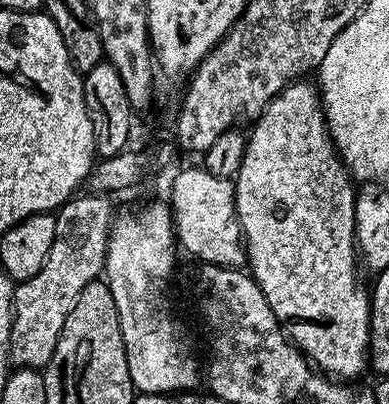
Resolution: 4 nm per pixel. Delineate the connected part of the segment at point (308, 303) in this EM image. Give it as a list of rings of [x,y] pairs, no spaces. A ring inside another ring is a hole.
[[[299,80],[292,83],[284,92],[277,94],[273,100],[264,108],[264,112],[253,123],[246,140],[246,151],[244,160],[240,164],[238,173],[233,179],[234,203],[238,213],[238,223],[242,225],[242,237],[246,248],[246,262],[249,273],[256,280],[260,292],[268,300],[268,308],[276,316],[276,320],[282,325],[282,330],[287,338],[310,359],[311,363],[321,373],[335,380],[354,380],[365,370],[368,370],[368,351],[370,349],[370,295],[367,287],[362,287],[358,279],[360,271],[360,251],[354,241],[354,195],[356,193],[355,183],[350,177],[342,157],[338,155],[338,149],[330,139],[330,129],[326,127],[326,114],[322,110],[320,91],[313,81]]]

